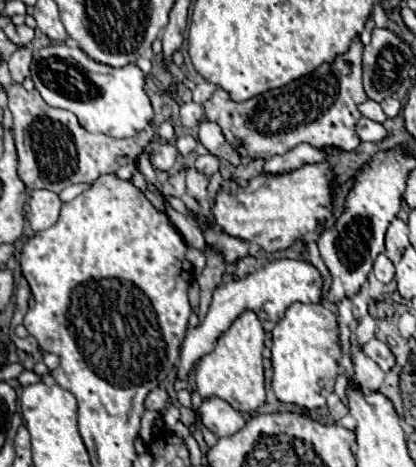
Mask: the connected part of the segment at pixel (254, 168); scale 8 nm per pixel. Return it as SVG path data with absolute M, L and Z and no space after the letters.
M253 159L249 165L239 165L233 173L233 181L237 181L237 185L245 187L249 183L249 179L261 175L263 169L263 159Z

